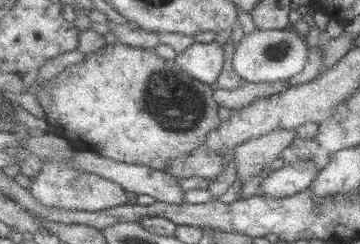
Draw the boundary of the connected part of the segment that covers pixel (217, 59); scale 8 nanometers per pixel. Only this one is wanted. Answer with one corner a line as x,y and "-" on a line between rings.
215,42
195,43
175,57
185,71
208,84
218,81
227,60
224,47

